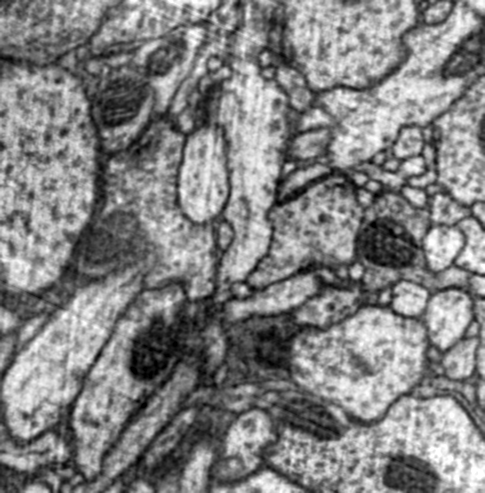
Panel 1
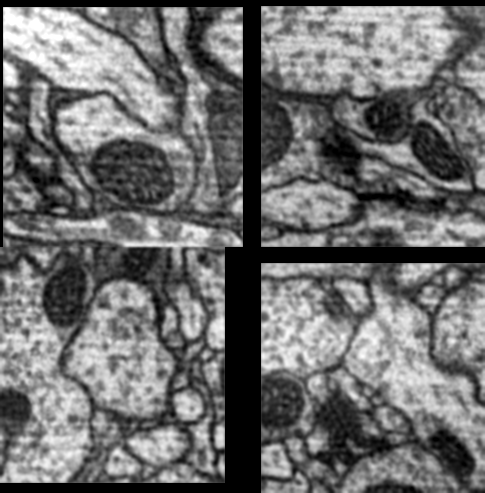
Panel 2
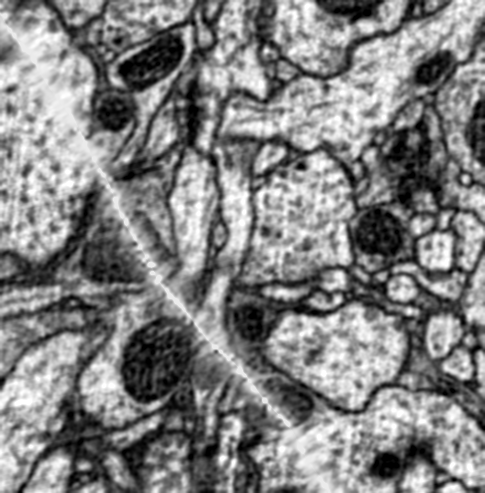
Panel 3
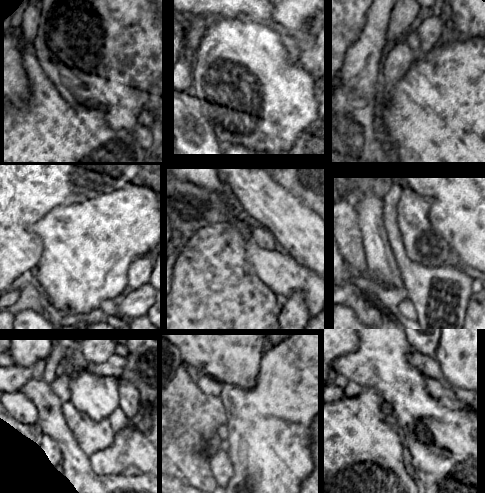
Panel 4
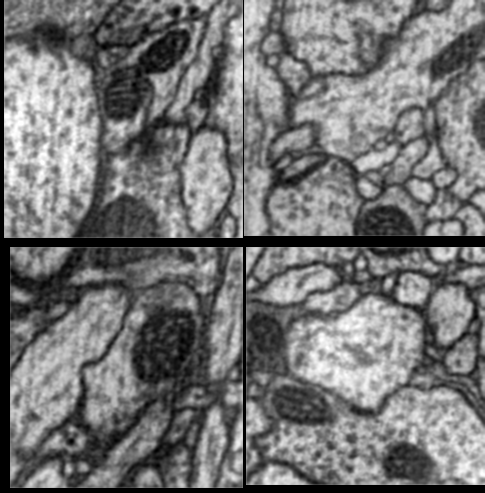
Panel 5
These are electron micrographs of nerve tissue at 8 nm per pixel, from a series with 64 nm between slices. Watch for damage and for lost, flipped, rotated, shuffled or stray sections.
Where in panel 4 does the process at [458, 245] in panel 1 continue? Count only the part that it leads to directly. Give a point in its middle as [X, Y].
[96, 396]

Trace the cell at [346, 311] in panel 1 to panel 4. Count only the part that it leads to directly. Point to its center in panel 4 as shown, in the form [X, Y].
[139, 273]

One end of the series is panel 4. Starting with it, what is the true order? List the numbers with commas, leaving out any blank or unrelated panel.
4, 3, 2, 5, 1

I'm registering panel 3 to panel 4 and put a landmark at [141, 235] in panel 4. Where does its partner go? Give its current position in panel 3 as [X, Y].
[295, 323]

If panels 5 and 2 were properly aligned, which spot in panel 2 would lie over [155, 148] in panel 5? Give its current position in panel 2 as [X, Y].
[342, 153]

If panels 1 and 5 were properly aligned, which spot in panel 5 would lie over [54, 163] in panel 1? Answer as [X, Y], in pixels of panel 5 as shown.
[58, 154]

